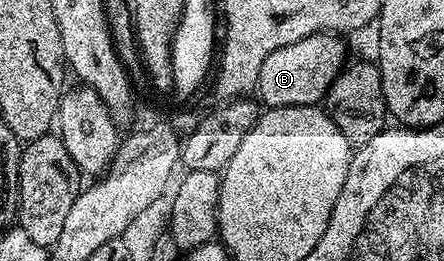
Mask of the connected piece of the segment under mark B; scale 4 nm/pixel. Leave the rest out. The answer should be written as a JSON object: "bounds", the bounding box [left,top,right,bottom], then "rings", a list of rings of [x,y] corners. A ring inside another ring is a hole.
{"bounds":[256,33,346,108],"rings":[[[313,33],[306,39],[267,55],[257,80],[256,90],[260,102],[268,108],[320,104],[346,64],[345,45],[342,41],[336,34]]]}

